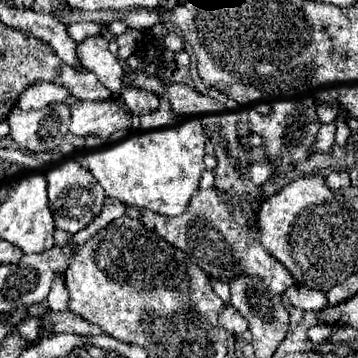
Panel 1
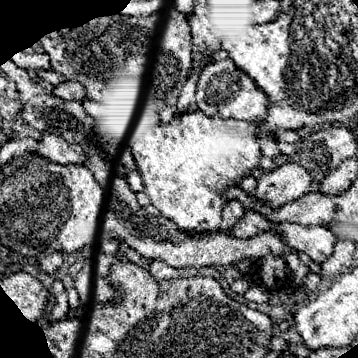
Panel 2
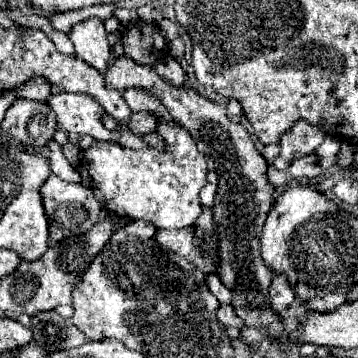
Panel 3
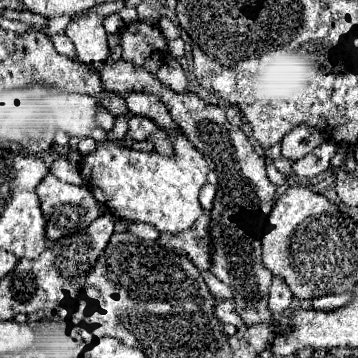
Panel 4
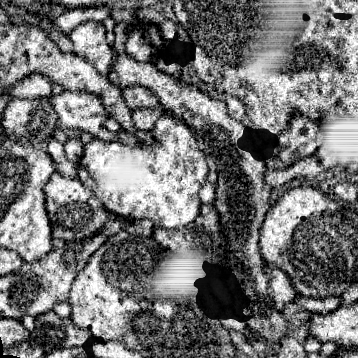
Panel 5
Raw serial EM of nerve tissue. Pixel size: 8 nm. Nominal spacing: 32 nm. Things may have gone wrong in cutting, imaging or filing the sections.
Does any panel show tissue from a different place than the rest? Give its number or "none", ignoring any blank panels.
none

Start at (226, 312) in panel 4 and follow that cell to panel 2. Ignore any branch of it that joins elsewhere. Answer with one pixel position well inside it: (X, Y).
(70, 90)

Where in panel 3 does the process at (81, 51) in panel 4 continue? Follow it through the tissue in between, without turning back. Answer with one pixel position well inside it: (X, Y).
(90, 39)

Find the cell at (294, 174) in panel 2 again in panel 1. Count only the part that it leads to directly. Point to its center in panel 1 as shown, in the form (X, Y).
(87, 119)

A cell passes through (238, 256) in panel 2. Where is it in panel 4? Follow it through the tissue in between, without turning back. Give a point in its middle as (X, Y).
(245, 198)

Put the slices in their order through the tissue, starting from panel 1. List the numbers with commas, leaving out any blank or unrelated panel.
1, 2, 5, 3, 4

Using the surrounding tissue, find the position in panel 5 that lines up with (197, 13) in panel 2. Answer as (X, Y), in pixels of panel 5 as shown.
(56, 291)

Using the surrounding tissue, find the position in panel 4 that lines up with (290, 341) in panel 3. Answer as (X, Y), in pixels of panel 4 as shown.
(290, 341)

